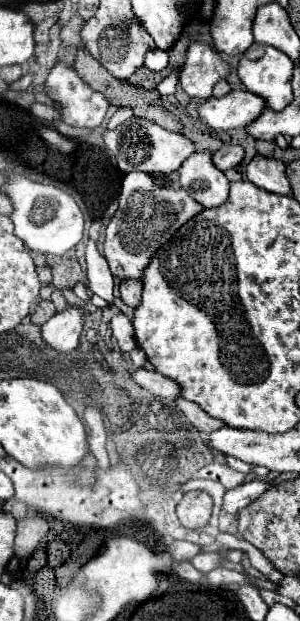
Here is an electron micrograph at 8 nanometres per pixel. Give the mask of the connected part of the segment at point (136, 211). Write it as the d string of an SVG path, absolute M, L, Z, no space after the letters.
M128 172L120 188L120 206L108 224L104 238L104 258L114 278L120 282L126 278L142 280L142 274L156 250L166 244L178 232L178 228L198 212L202 212L202 206L194 202L186 190L164 184L160 178L144 172Z

